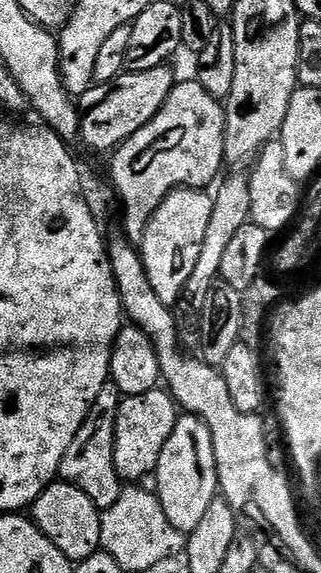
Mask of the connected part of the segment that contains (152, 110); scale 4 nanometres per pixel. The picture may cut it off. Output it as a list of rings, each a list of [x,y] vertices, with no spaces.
[[[169,65],[157,66],[156,68],[148,68],[148,72],[123,72],[116,80],[112,80],[103,86],[95,85],[88,92],[84,92],[84,96],[80,99],[80,142],[86,145],[88,149],[95,150],[98,154],[109,155],[111,152],[123,146],[132,136],[136,136],[136,132],[140,132],[140,128],[144,128],[144,124],[148,124],[156,116],[156,112],[160,112],[160,108],[164,108],[164,100],[168,100],[168,96],[172,92],[172,88],[176,85],[176,77],[170,71]]]

